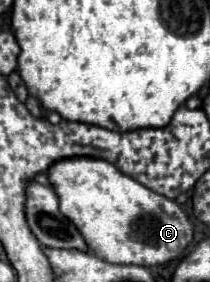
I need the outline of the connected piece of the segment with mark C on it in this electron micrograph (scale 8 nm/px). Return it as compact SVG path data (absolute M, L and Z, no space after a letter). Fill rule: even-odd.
M73 156L69 160L57 160L53 168L49 168L47 178L57 192L61 214L69 220L73 220L75 228L81 232L83 240L89 244L89 250L97 254L99 258L113 262L113 264L137 264L137 266L161 266L169 260L183 254L183 250L193 240L193 226L187 220L185 212L175 200L169 200L131 176L117 170L113 164L101 158L91 156Z

